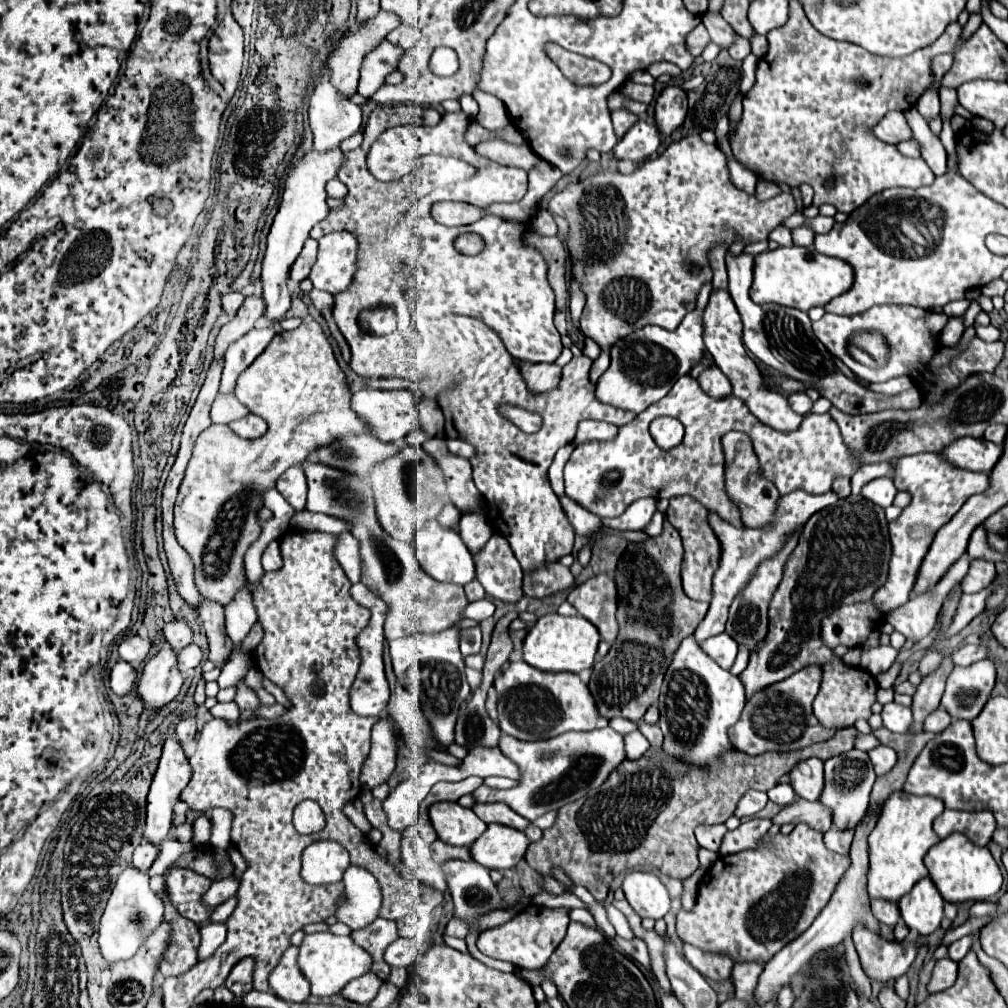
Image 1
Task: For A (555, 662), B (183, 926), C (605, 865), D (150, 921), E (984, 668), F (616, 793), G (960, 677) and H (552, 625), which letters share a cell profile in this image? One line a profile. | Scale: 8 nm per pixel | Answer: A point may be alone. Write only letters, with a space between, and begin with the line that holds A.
A H
B
C F
D
E G

